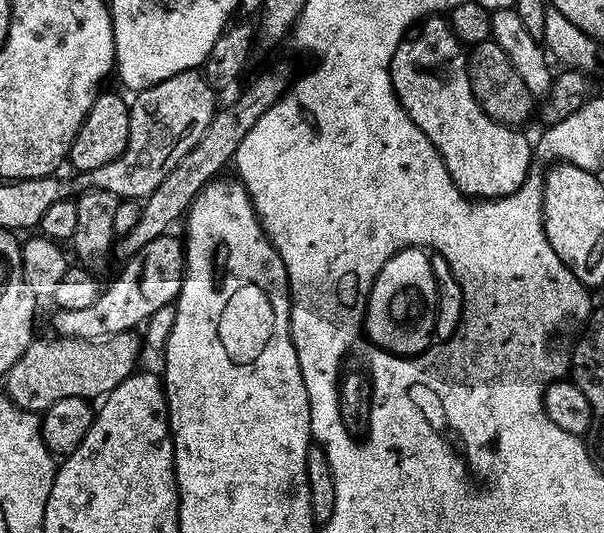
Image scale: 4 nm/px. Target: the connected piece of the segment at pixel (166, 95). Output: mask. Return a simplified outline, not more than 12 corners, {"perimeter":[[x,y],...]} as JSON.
{"perimeter":[[176,72],[130,102],[128,148],[75,191],[145,200],[212,124],[216,91]]}

